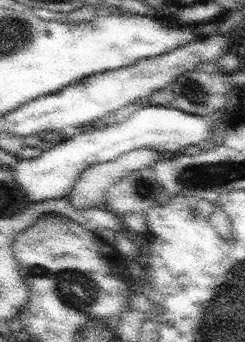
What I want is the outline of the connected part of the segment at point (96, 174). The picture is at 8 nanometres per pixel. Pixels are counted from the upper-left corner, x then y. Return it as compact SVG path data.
M141 147L120 155L117 159L92 165L83 171L67 199L77 210L107 209L107 193L109 187L113 187L113 183L121 181L133 171L153 168L159 160L166 157L161 151Z

